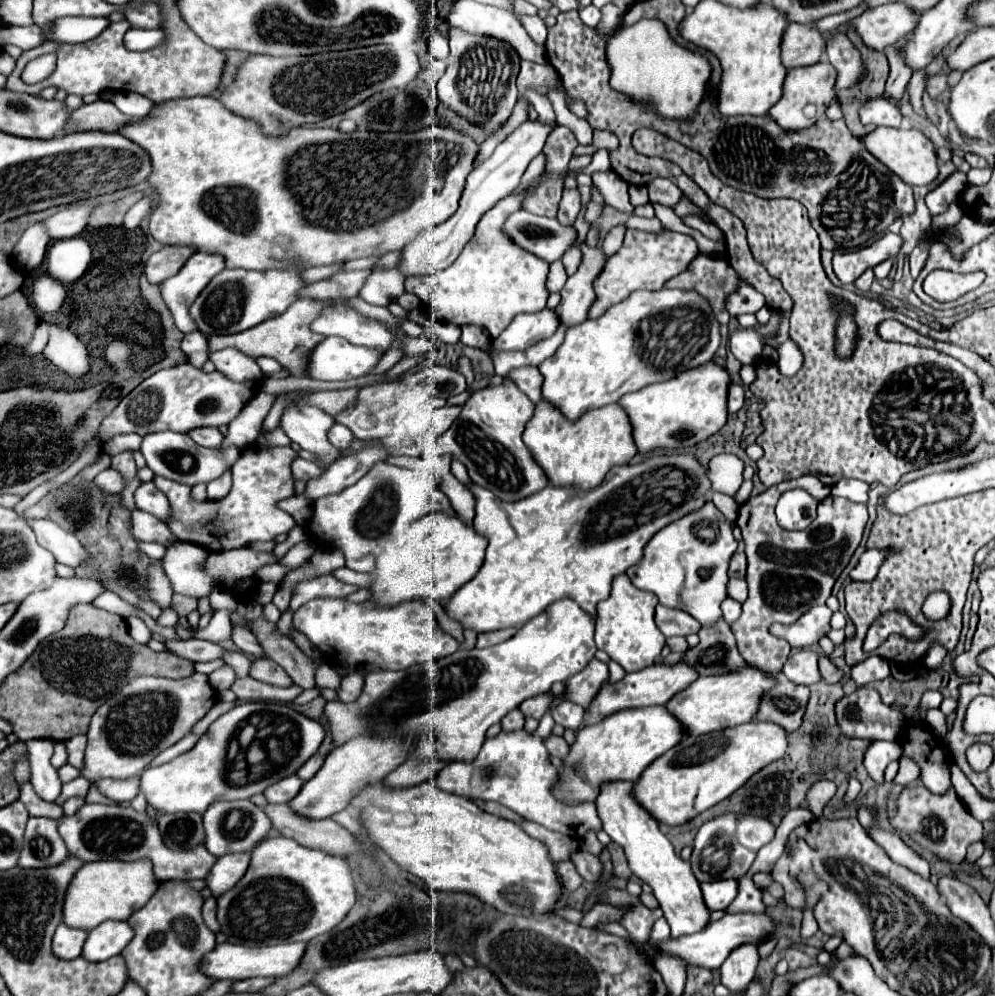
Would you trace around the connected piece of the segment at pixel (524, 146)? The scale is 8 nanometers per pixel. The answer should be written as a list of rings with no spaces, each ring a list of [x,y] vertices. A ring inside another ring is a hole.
[[[528,120],[524,122],[520,128],[516,128],[494,152],[488,160],[484,160],[482,164],[478,164],[474,168],[474,172],[468,176],[462,200],[460,200],[460,208],[456,210],[454,216],[450,216],[446,222],[434,226],[428,232],[418,234],[402,252],[402,260],[400,260],[400,270],[404,272],[404,276],[420,276],[420,274],[432,274],[438,270],[448,268],[462,252],[462,248],[470,242],[472,234],[474,234],[474,226],[478,224],[478,218],[482,218],[484,212],[488,212],[496,202],[500,202],[504,196],[508,196],[518,184],[522,174],[526,172],[528,164],[532,162],[534,156],[538,156],[546,144],[548,134],[556,128],[558,124],[544,124],[540,120]]]

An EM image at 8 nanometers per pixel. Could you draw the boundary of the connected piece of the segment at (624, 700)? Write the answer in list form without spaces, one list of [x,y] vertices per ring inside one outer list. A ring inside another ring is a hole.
[[[678,662],[674,666],[668,664],[654,664],[648,668],[642,668],[638,672],[630,672],[626,674],[620,682],[616,684],[606,684],[598,698],[594,700],[594,714],[598,714],[598,718],[586,718],[586,724],[594,724],[600,722],[602,718],[624,710],[624,708],[640,708],[640,706],[656,706],[656,704],[666,704],[670,702],[678,692],[682,692],[684,688],[688,688],[694,680],[698,678],[698,672],[688,666],[686,662]]]

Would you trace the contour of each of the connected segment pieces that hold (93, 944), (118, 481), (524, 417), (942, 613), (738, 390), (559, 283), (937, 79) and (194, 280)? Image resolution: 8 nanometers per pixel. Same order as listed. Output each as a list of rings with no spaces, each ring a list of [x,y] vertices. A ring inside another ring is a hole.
[[[120,920],[102,922],[94,930],[90,930],[82,956],[90,962],[108,960],[120,954],[126,948],[126,944],[132,940],[132,936],[134,936],[134,930],[128,922],[120,922]]]
[[[108,468],[108,470],[100,472],[94,482],[98,482],[98,486],[108,490],[110,494],[118,494],[118,490],[124,490],[124,486],[126,486],[126,480],[122,478],[122,474],[116,472],[114,468]]]
[[[506,378],[502,386],[490,386],[474,392],[464,404],[454,426],[450,426],[438,442],[444,454],[452,454],[468,468],[468,476],[474,484],[484,486],[502,502],[518,502],[550,484],[544,470],[522,442],[522,432],[526,422],[532,418],[532,412],[534,404],[528,396]]]
[[[936,590],[932,594],[928,594],[928,598],[922,604],[922,612],[928,620],[942,620],[948,616],[952,606],[952,600],[948,596],[948,592],[944,590]]]
[[[732,384],[728,390],[728,412],[734,414],[744,406],[744,388],[738,384]]]
[[[558,260],[558,262],[552,262],[550,264],[550,274],[548,274],[548,282],[546,282],[546,288],[548,288],[548,292],[560,292],[562,290],[562,286],[564,286],[564,282],[566,282],[566,270],[564,270],[564,266],[562,266],[562,262]]]
[[[930,74],[926,78],[926,92],[932,96],[932,98],[938,98],[944,90],[948,90],[948,80],[946,80],[946,74]]]
[[[196,252],[186,266],[166,282],[162,282],[162,298],[170,308],[176,328],[184,334],[196,330],[196,322],[190,318],[190,306],[206,284],[226,268],[220,254]]]

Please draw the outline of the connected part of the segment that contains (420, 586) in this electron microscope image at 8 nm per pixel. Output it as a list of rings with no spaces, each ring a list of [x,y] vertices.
[[[456,510],[454,514],[430,512],[422,520],[414,522],[408,532],[398,534],[396,540],[392,540],[378,556],[372,572],[374,582],[370,586],[370,592],[374,594],[372,602],[380,606],[394,606],[416,598],[446,600],[476,576],[484,564],[486,546],[488,538],[478,534],[474,526],[462,522]]]

